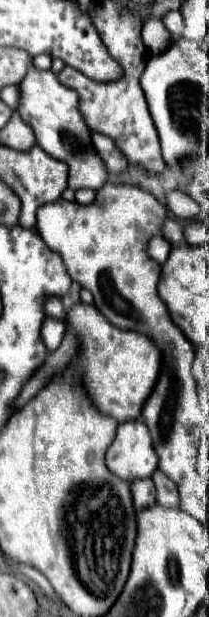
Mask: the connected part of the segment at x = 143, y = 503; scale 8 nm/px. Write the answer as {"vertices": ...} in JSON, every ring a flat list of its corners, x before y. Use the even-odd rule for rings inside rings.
{"vertices":[[145,477,143,481,133,481,131,483,131,495,133,495,133,503,135,503,135,511,149,507,155,503,155,485,151,477]]}

